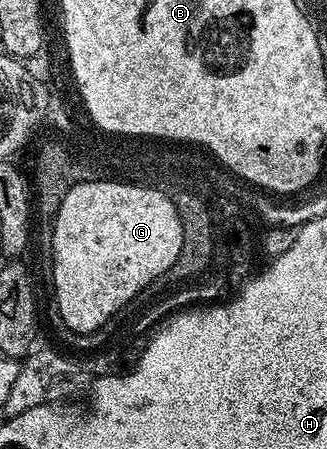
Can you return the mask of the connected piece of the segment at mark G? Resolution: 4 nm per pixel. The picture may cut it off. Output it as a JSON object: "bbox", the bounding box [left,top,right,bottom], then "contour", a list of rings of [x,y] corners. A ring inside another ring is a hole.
{"bbox":[51,179,181,333],"contour":[[[120,179],[81,181],[65,194],[55,216],[51,234],[51,280],[55,283],[53,304],[60,308],[60,316],[69,330],[79,333],[95,331],[95,324],[103,316],[111,316],[135,288],[143,288],[151,276],[165,274],[167,264],[179,252],[181,218],[166,192],[145,184],[128,183]]]}

